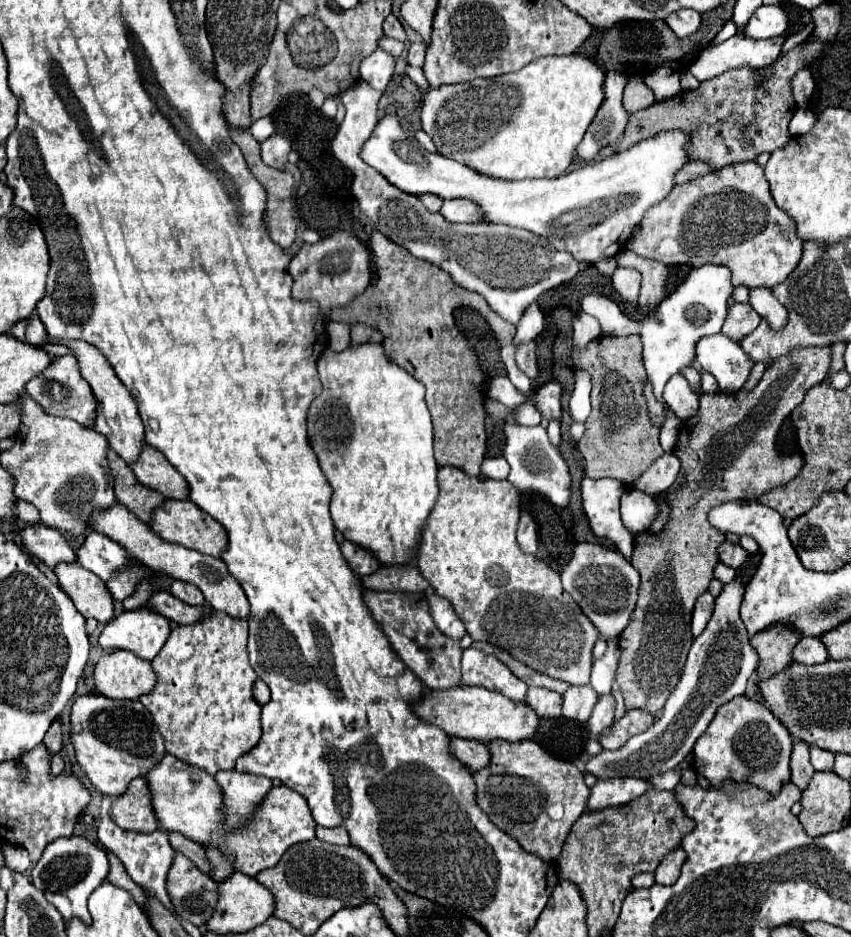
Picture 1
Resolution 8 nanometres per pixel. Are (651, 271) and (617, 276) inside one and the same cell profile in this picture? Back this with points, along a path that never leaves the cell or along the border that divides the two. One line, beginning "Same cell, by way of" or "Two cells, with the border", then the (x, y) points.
Two cells, with the border (618, 267), (634, 268), (642, 274), (641, 288), (639, 292), (637, 307)

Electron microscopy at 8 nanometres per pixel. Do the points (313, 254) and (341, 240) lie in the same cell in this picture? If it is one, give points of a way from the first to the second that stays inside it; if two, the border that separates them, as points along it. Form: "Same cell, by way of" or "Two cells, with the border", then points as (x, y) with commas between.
Same cell, by way of (329, 247)

